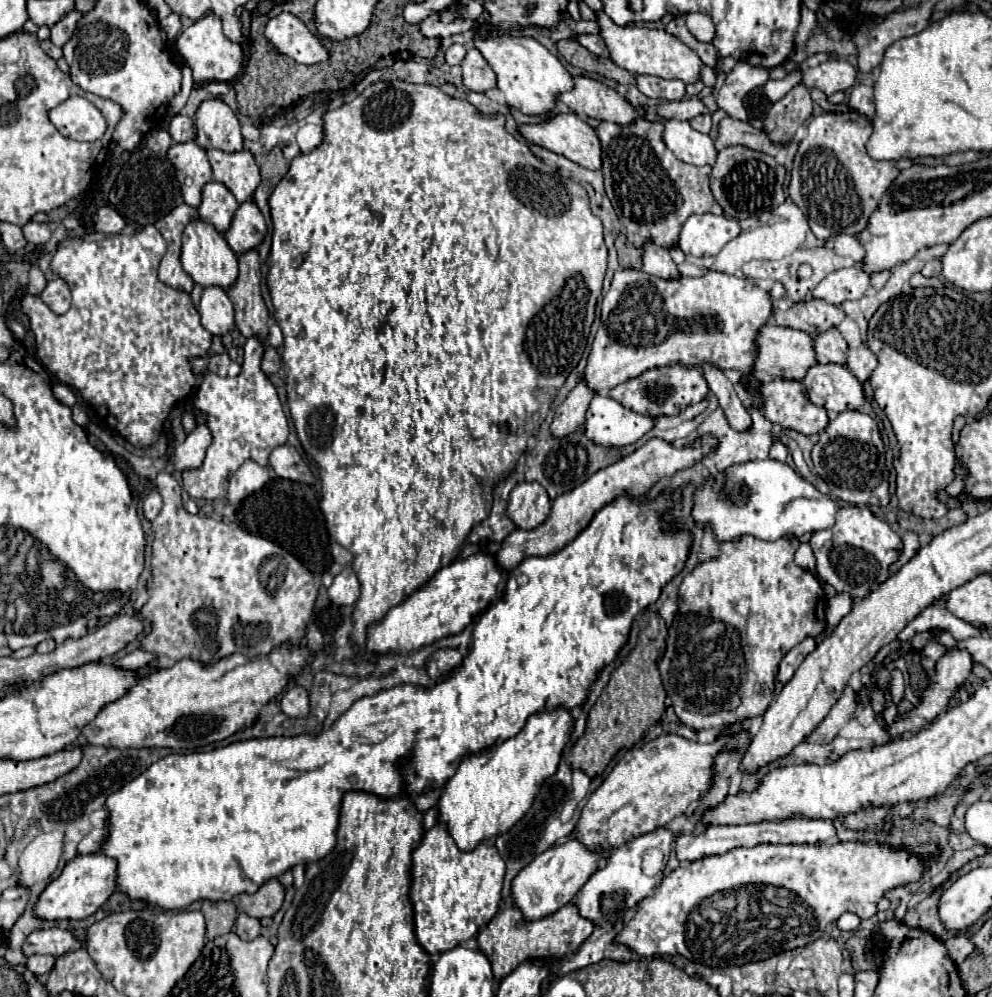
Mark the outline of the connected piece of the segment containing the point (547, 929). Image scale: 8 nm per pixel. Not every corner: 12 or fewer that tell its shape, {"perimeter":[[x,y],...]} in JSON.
{"perimeter":[[573,902],[539,920],[511,906],[479,932],[501,980],[529,958],[563,960],[593,932]]}

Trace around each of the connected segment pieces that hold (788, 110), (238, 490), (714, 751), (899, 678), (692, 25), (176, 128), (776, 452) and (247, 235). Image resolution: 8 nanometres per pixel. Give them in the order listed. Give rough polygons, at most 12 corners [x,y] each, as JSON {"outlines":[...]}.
{"outlines":[[[799,84],[763,120],[773,144],[789,144],[811,116],[813,100]],[[243,462],[229,480],[231,504],[263,488],[271,478],[267,466]],[[737,726],[709,744],[665,734],[627,750],[573,836],[617,848],[689,814],[715,756]],[[899,668],[891,670],[891,700],[899,704],[905,694],[905,680]],[[687,14],[685,24],[697,40],[711,42],[715,26],[707,14]],[[173,116],[169,134],[173,142],[193,138],[193,120]],[[773,432],[773,446],[769,456],[773,460],[787,458],[787,448],[777,432]],[[253,200],[237,208],[225,240],[235,254],[259,246],[267,226]]]}

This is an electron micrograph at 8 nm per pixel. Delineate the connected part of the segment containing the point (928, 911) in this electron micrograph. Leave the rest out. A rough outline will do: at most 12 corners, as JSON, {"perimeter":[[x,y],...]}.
{"perimeter":[[939,896],[907,910],[903,922],[933,932],[939,940],[957,932],[945,930],[937,914]]}

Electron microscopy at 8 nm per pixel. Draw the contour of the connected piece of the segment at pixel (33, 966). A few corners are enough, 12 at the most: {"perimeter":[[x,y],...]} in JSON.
{"perimeter":[[29,956],[27,968],[35,976],[51,972],[53,956]]}

